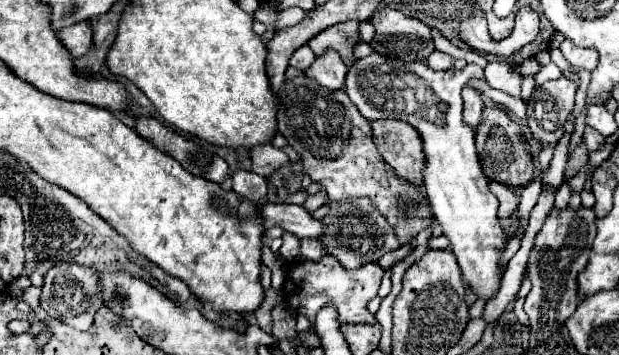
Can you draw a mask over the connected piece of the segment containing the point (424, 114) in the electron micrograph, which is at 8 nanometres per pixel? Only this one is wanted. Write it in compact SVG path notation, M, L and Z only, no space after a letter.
M370 53L362 59L356 59L356 63L346 73L344 89L350 97L350 101L358 107L358 111L368 119L402 119L414 127L418 127L418 133L422 137L426 167L424 167L424 191L428 195L432 213L436 221L442 225L444 235L452 243L452 253L458 259L458 265L462 269L464 281L470 283L472 291L482 299L492 299L500 289L500 255L504 249L504 233L496 215L498 199L488 187L488 179L482 173L478 153L474 147L474 129L464 123L462 119L462 97L460 91L466 85L470 77L485 81L484 73L478 65L468 63L464 69L446 69L446 71L434 71L426 63L414 61L404 63L400 59L392 59L380 53Z

